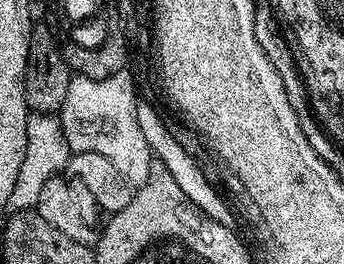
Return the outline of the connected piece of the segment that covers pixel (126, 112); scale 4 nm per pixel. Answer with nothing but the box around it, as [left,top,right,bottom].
[58,73,154,183]

